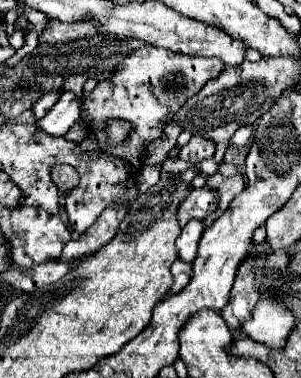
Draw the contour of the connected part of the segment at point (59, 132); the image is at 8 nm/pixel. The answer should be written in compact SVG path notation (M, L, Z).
M72 91L60 93L58 103L40 121L36 121L38 129L46 131L52 137L64 137L68 129L80 119L80 103L82 99Z

